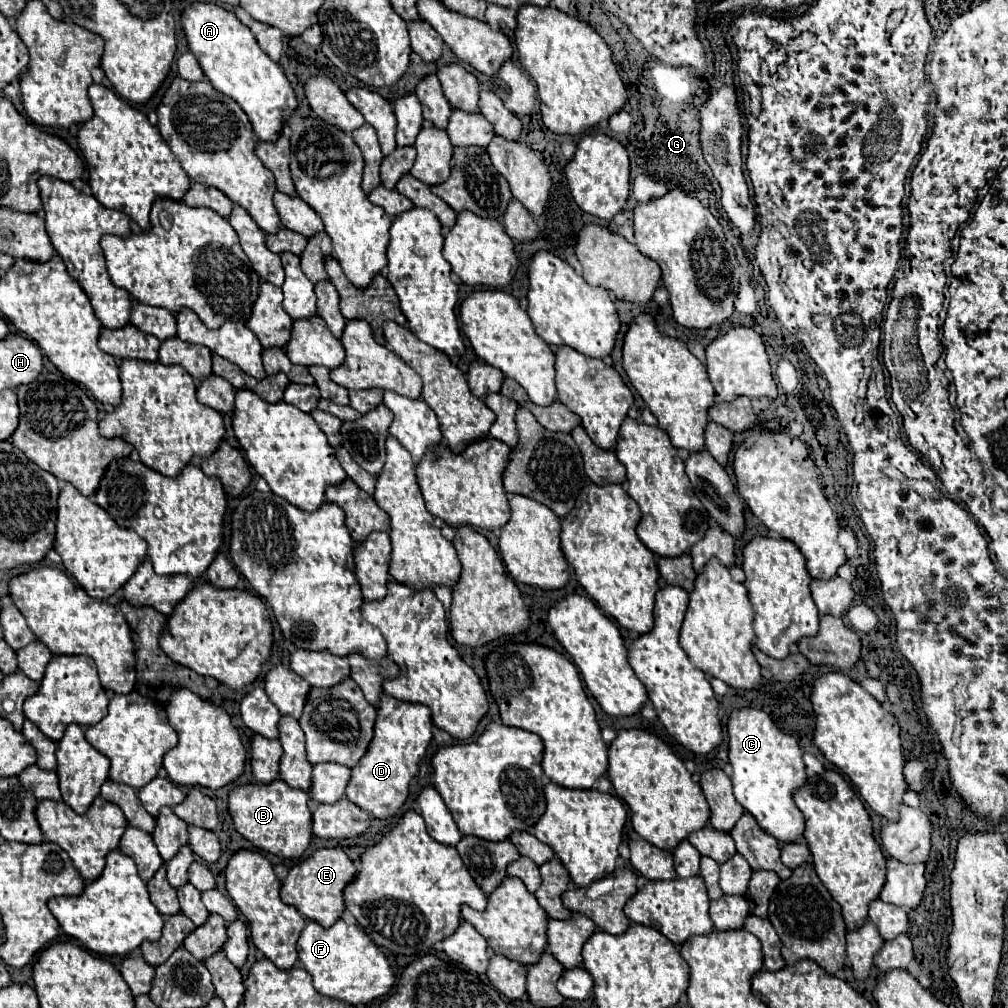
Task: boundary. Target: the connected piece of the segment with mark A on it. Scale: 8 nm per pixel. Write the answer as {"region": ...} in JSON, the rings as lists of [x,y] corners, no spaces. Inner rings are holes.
{"region":[[[191,3],[185,9],[181,23],[189,49],[199,59],[211,85],[241,105],[261,141],[277,141],[285,121],[297,109],[295,91],[283,69],[261,51],[253,33],[231,11],[225,11],[215,3]]]}

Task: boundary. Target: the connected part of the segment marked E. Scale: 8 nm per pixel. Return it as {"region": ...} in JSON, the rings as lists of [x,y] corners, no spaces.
{"region":[[[319,849],[309,859],[291,867],[291,871],[289,871],[289,875],[281,887],[281,899],[285,905],[295,907],[309,921],[315,921],[327,929],[337,919],[341,919],[341,913],[345,911],[343,889],[355,877],[357,877],[357,867],[343,853],[343,849]]]}

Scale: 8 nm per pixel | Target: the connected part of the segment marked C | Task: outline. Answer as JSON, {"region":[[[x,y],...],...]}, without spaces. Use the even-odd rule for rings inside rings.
{"region":[[[737,709],[729,717],[729,763],[733,767],[733,791],[737,801],[777,841],[793,843],[803,839],[803,813],[793,803],[793,793],[805,785],[807,773],[799,743],[779,731],[771,717],[759,709]]]}

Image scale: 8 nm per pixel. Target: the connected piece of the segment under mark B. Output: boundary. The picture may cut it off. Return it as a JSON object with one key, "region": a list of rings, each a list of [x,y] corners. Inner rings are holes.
{"region":[[[273,781],[271,785],[241,785],[229,793],[229,813],[235,829],[251,841],[257,849],[263,849],[281,859],[299,859],[311,843],[311,809],[309,795],[305,791],[289,787],[285,781]]]}

